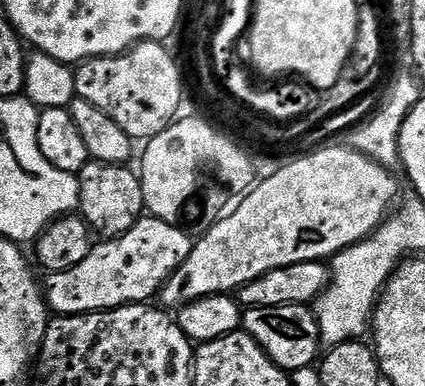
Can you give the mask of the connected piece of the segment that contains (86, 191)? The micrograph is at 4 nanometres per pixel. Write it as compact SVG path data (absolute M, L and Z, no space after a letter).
M89 162L79 172L80 206L79 215L93 233L101 232L104 238L115 238L126 234L145 215L142 182L131 167L123 164L98 164Z

